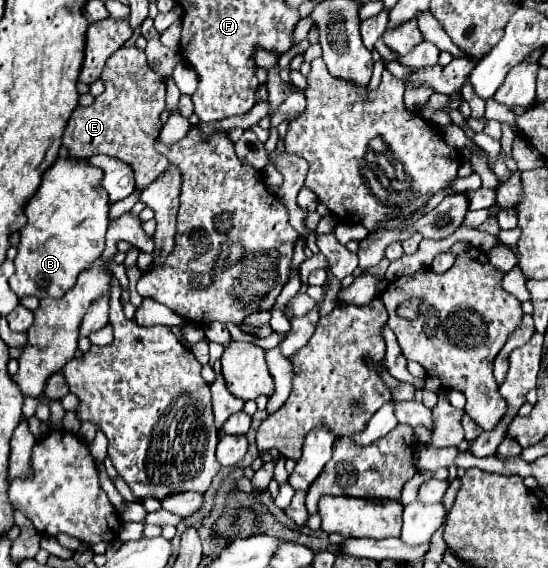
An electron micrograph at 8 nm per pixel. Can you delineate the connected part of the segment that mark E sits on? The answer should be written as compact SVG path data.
M123 45L107 59L101 81L105 91L95 97L95 103L89 107L77 105L69 117L63 147L73 159L107 155L127 163L135 173L135 187L145 189L169 167L167 157L153 149L153 141L161 131L159 115L165 109L165 79L149 67L143 49Z

